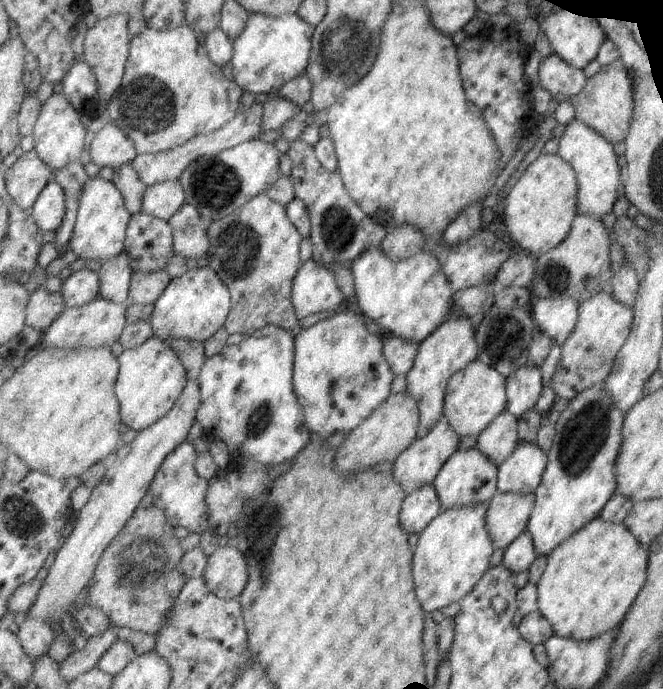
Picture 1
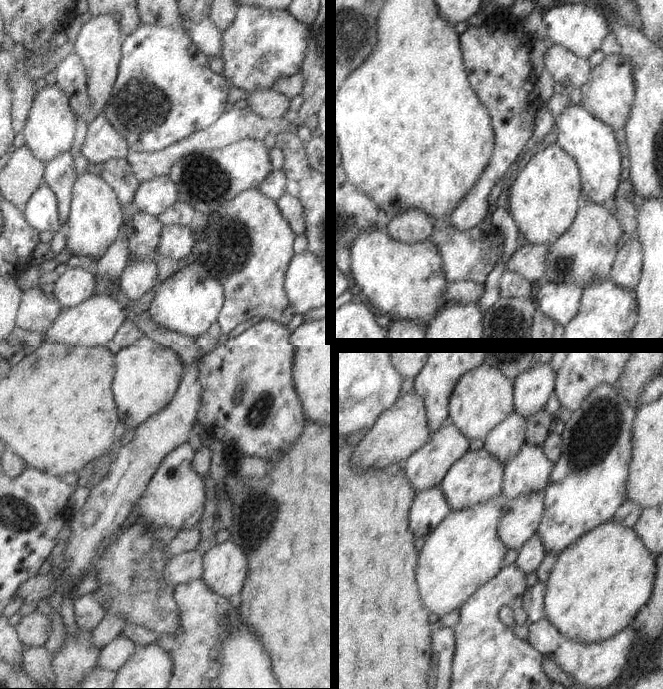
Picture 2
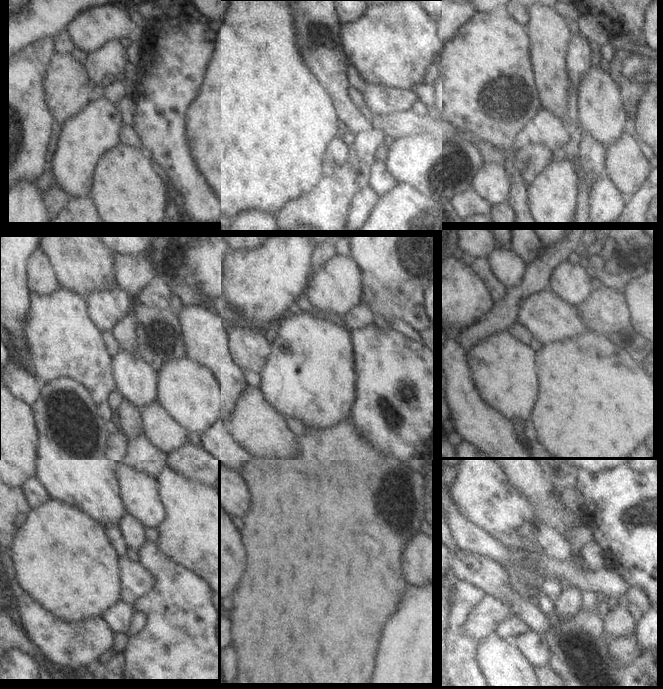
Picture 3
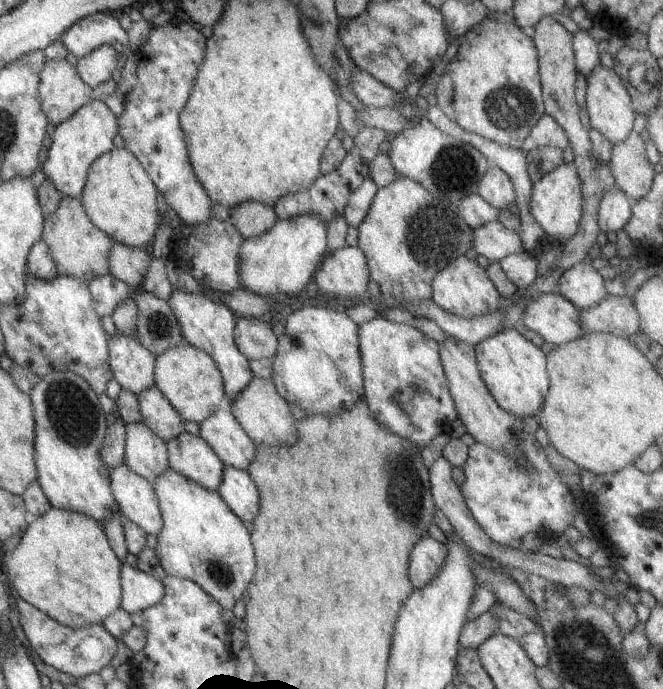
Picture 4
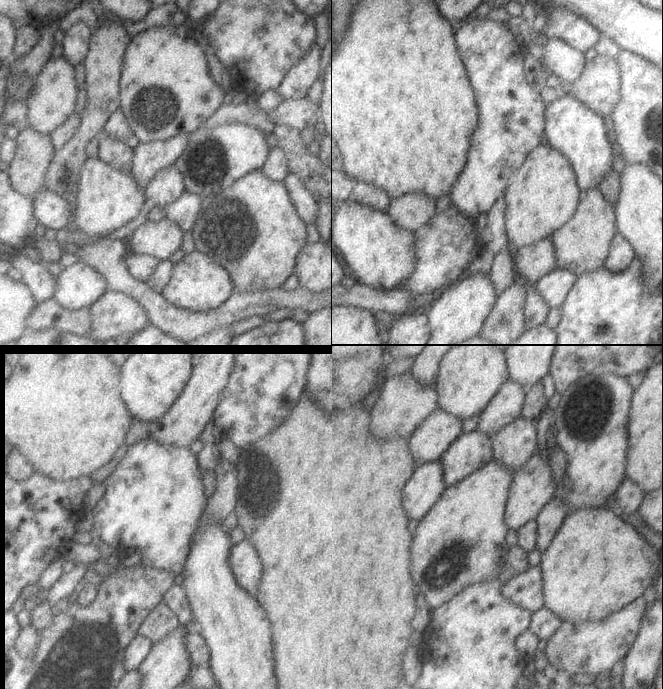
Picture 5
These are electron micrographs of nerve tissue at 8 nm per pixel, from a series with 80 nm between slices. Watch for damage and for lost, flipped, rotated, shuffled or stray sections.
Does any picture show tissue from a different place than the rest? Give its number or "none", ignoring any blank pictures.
none

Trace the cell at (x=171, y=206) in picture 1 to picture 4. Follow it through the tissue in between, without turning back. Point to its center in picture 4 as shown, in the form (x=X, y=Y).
(x=496, y=188)

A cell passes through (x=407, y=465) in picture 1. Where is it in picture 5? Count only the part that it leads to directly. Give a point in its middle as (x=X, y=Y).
(x=439, y=431)

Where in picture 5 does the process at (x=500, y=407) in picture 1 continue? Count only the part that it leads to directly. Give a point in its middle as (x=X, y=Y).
(x=467, y=377)

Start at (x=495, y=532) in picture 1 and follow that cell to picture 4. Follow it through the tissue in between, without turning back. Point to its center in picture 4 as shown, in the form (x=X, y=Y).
(x=136, y=497)

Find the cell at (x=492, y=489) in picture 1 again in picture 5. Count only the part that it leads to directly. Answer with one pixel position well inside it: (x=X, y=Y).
(x=470, y=452)

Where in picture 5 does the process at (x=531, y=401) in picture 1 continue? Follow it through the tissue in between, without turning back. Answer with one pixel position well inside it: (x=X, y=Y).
(x=527, y=358)

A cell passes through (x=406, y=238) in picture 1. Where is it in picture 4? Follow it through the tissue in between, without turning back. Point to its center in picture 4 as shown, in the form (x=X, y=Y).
(x=254, y=219)

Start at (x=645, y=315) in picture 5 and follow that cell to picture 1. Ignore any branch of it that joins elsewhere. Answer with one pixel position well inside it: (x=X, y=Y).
(x=587, y=355)

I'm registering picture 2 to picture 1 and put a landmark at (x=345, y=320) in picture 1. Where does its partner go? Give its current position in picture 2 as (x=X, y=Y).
(x=349, y=313)

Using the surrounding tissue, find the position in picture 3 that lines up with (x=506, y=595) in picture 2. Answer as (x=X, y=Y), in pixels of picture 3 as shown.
(x=160, y=577)

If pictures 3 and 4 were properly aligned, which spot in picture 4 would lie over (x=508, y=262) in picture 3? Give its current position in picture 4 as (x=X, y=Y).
(x=519, y=265)

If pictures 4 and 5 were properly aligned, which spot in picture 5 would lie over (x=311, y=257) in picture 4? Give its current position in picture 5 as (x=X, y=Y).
(x=350, y=256)

